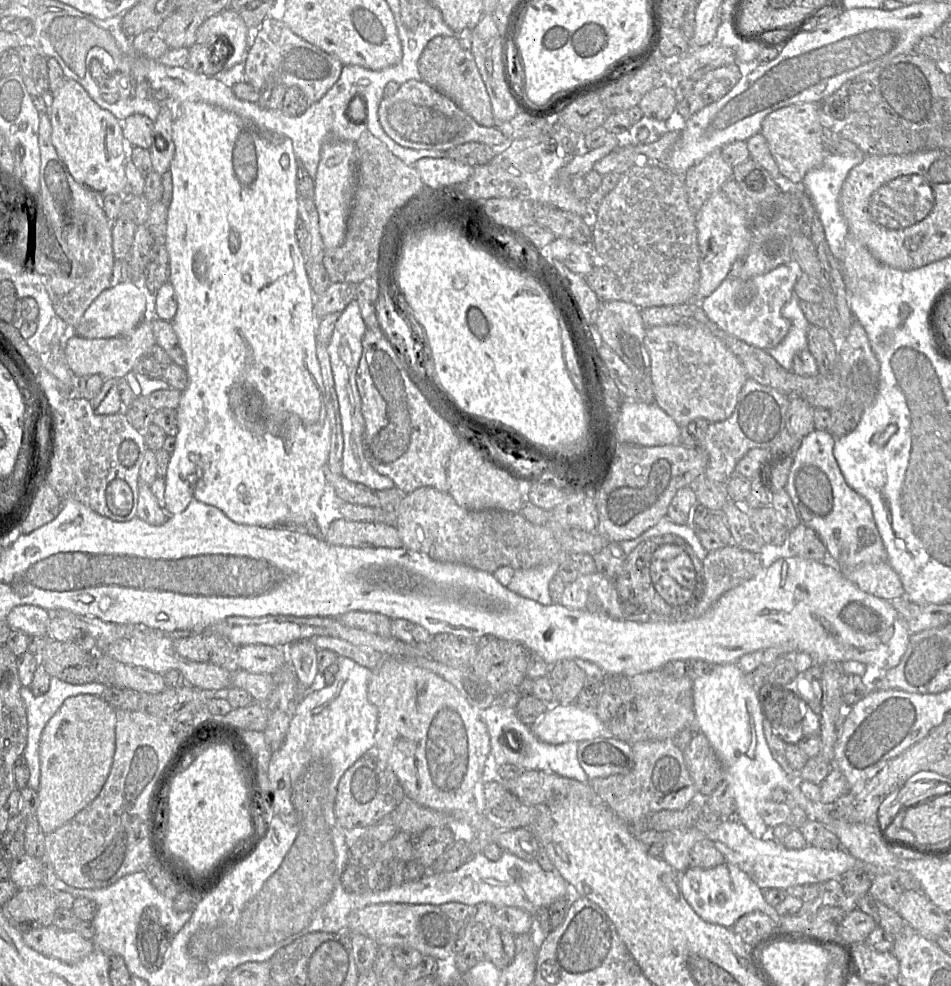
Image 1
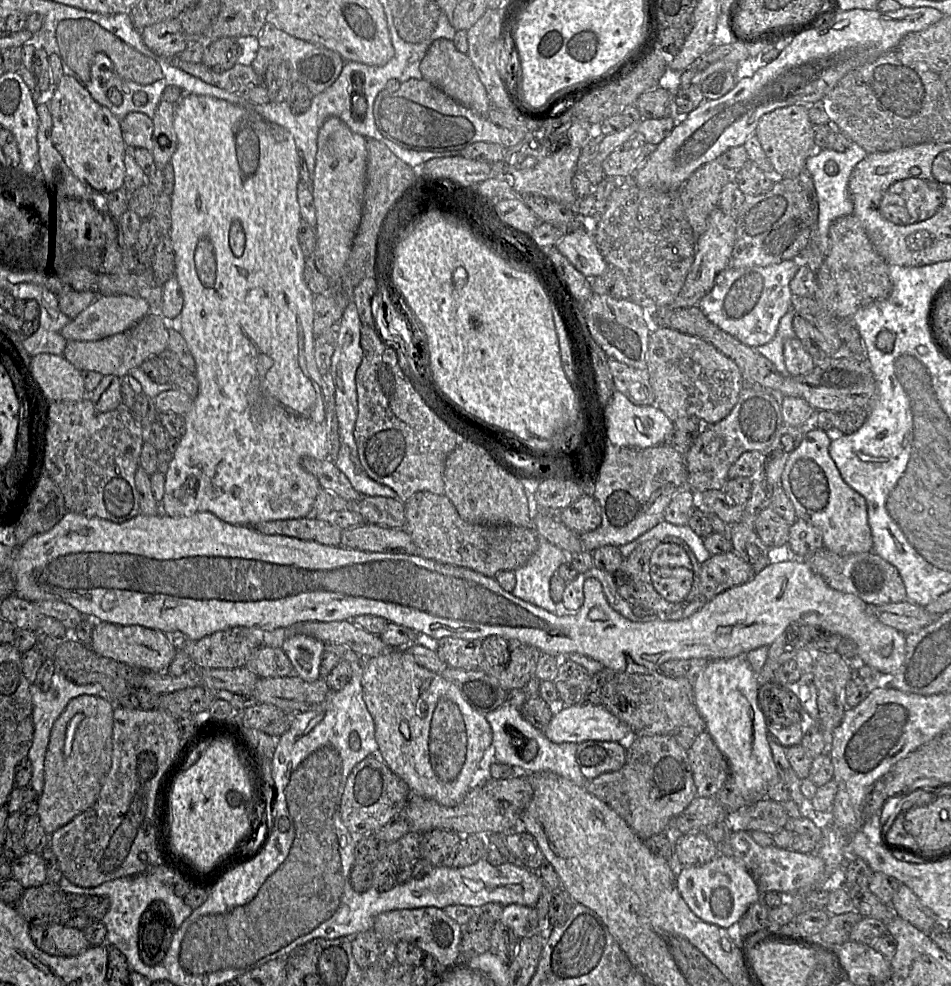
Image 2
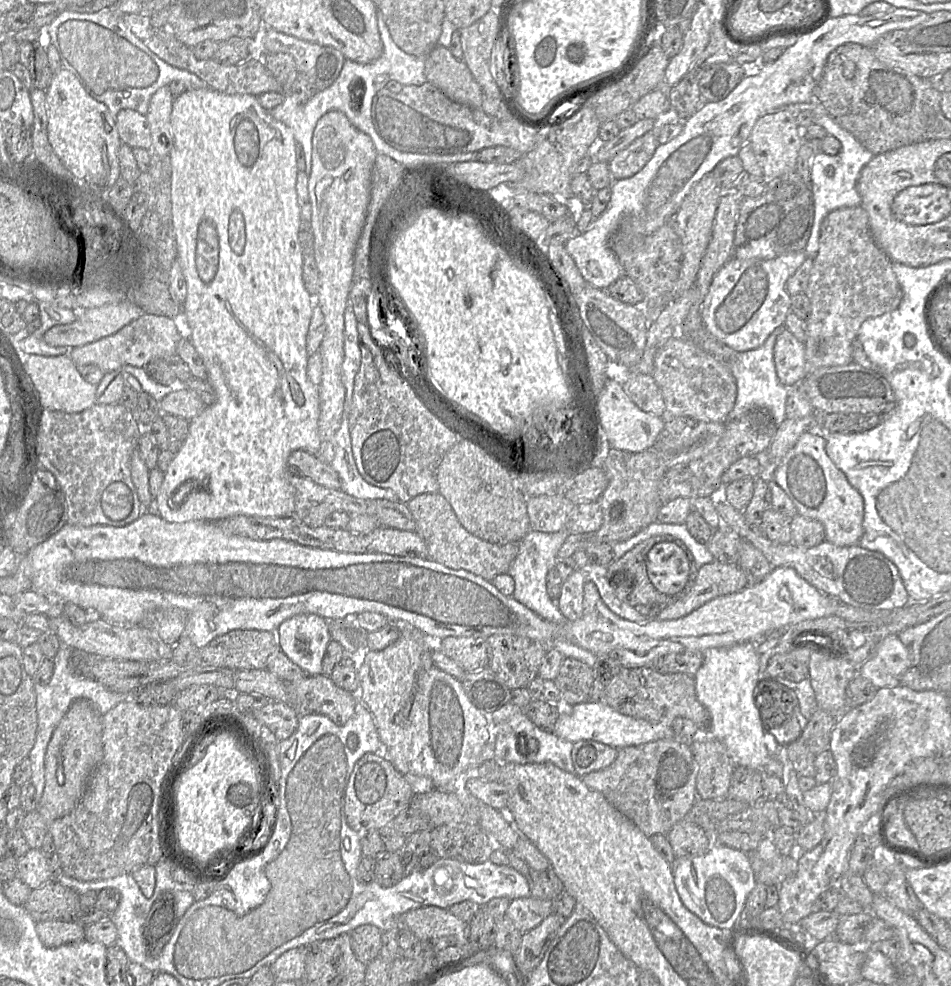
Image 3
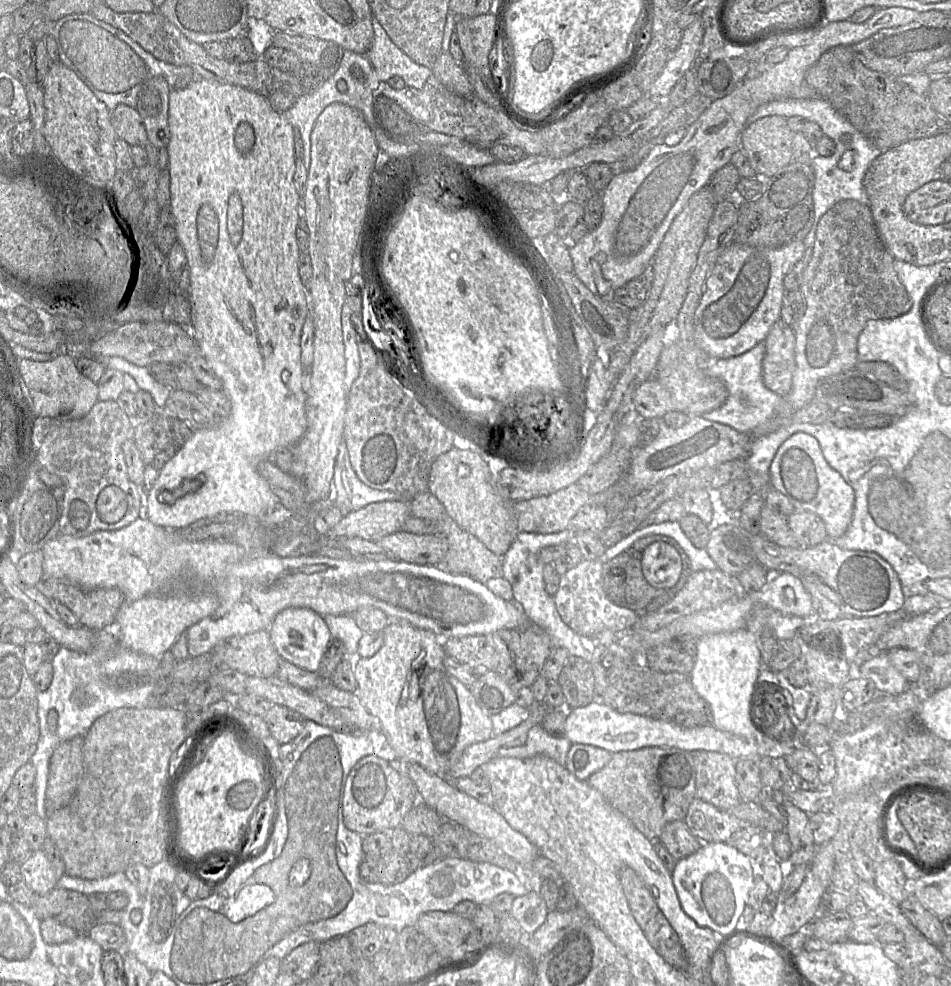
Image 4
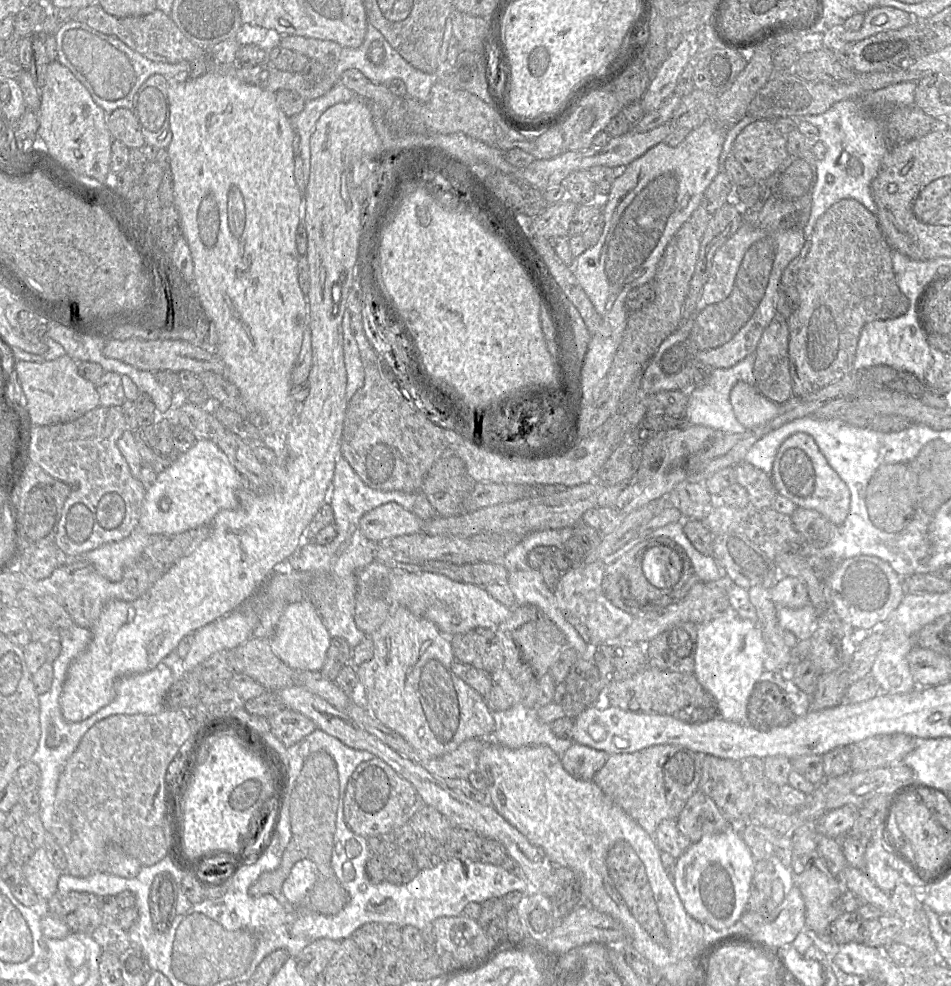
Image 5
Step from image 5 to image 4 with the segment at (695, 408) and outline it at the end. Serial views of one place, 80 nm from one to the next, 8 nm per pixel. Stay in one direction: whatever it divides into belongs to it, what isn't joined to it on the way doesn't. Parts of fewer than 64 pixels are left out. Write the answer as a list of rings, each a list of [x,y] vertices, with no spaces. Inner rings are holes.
[[[760,342],[751,350],[735,357],[717,359],[703,372],[724,382],[728,390],[725,403],[710,412],[701,415],[706,420],[732,427],[741,433],[750,433],[759,425],[769,421],[780,409],[783,409],[785,397],[769,390],[762,378],[762,362],[765,355],[765,343]]]

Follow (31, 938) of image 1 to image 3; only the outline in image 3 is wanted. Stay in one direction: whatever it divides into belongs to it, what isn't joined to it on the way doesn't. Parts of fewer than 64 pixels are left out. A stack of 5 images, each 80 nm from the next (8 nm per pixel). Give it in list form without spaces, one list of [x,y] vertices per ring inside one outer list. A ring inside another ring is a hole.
[[[44,921],[36,924],[36,933],[47,948],[80,942],[85,939],[85,927],[78,922]]]

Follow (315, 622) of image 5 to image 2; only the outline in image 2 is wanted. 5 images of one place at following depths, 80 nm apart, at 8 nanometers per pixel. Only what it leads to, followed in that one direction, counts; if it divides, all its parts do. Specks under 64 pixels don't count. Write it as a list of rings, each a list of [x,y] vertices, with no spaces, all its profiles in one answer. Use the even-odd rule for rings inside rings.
[[[294,634],[283,642],[281,649],[290,660],[294,674],[304,681],[320,678],[319,667],[325,644],[311,636]]]

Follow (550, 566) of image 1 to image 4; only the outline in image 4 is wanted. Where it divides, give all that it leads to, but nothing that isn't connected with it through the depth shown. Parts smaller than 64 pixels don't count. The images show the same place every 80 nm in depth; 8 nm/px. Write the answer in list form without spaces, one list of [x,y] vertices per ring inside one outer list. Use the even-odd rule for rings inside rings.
[[[569,528],[551,534],[519,532],[510,548],[503,555],[502,577],[511,584],[514,601],[522,609],[530,622],[546,632],[553,648],[558,646],[558,643],[576,644],[576,646],[579,646],[579,644],[584,645],[581,637],[560,617],[556,609],[554,597],[546,592],[543,579],[544,564],[539,562],[538,555],[545,547],[573,541],[573,536],[574,531]]]

